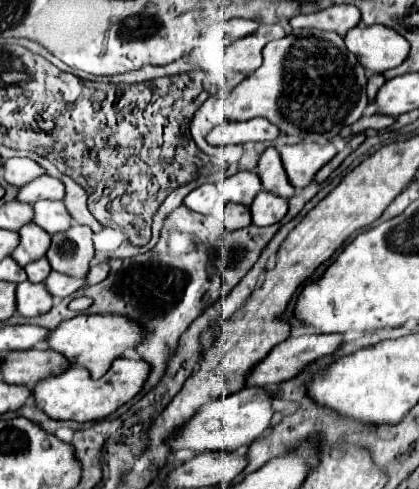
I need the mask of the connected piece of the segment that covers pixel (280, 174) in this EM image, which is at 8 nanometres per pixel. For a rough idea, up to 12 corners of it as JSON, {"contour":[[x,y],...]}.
{"contour":[[267,148],[257,164],[263,190],[291,198],[279,152]]}

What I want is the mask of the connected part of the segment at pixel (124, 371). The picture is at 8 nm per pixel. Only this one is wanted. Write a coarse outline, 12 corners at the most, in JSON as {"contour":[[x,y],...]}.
{"contour":[[117,358],[97,380],[69,366],[29,386],[53,420],[101,420],[141,390],[147,362]]}

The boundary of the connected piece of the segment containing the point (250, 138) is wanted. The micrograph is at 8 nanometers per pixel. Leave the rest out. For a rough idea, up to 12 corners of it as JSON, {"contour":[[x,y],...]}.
{"contour":[[265,118],[227,122],[207,134],[213,146],[275,140]]}

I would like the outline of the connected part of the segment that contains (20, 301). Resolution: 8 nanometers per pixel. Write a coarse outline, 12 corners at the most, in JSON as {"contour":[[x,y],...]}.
{"contour":[[17,284],[17,312],[41,316],[53,306],[45,286]]}

